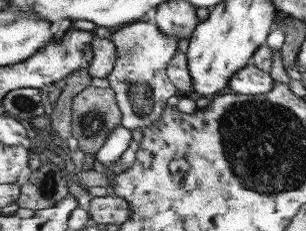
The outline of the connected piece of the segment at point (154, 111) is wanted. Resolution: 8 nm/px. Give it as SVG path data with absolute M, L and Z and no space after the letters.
M151 18L126 23L114 29L110 39L116 47L116 61L107 79L116 92L122 110L122 125L133 129L151 126L162 119L167 100L177 94L176 84L169 78L167 68L179 52L181 39L163 32Z

